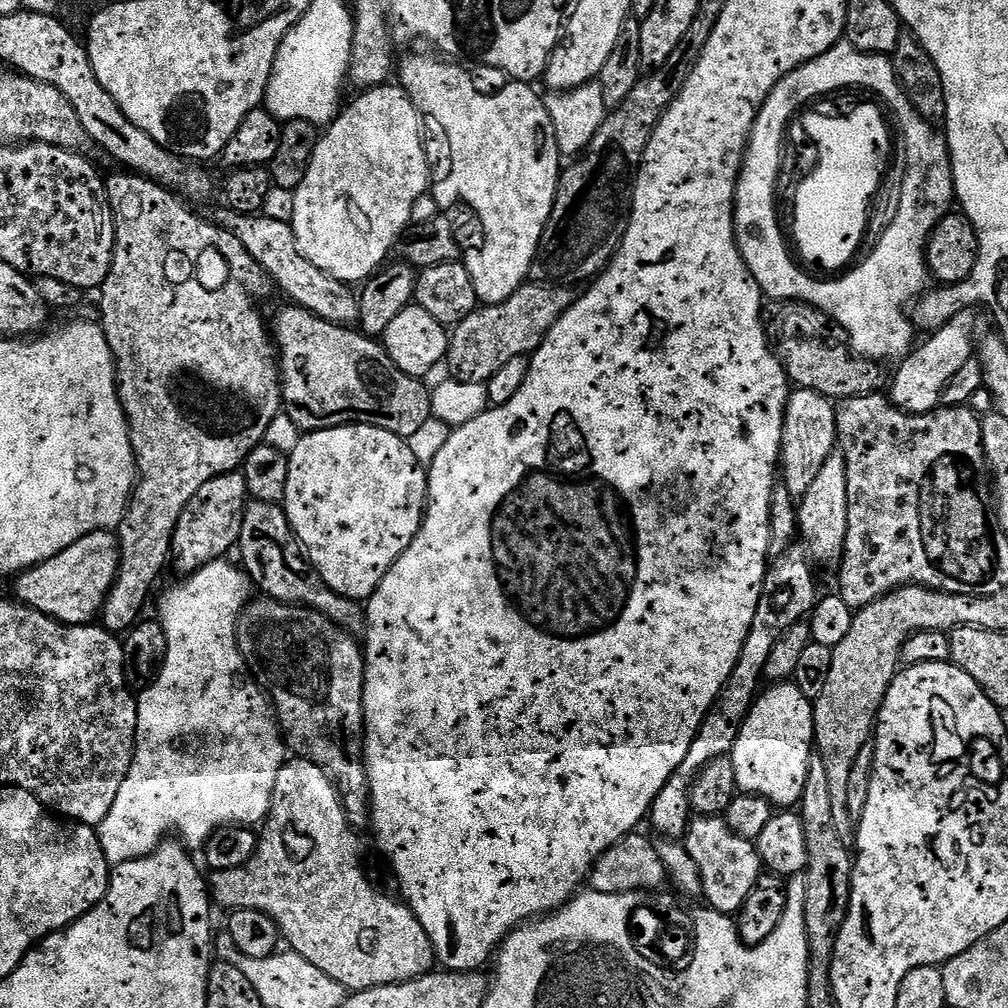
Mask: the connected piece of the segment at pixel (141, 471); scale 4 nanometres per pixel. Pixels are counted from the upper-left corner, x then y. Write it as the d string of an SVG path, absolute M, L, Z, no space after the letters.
M109 175L106 180L116 241L110 274L98 289L99 319L112 359L116 362L116 387L120 390L120 405L128 418L128 433L138 469L134 499L129 503L118 529L120 568L102 609L103 627L113 634L127 633L141 619L140 611L160 571L170 564L172 535L190 498L194 498L210 478L237 471L244 459L267 437L264 435L268 427L282 412L282 397L275 380L278 372L273 357L271 360L264 349L260 316L247 296L248 288L243 279L239 275L230 278L228 288L220 294L184 294L188 290L174 290L174 272L182 268L178 272L178 284L186 282L184 274L190 274L190 264L172 264L174 260L194 262L198 260L194 256L214 250L222 260L230 260L230 270L244 274L247 268L253 267L251 254L231 230L215 228L199 220L175 191L149 180L147 176L123 175Z

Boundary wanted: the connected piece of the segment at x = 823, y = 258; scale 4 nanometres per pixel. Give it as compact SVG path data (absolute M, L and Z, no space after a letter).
M858 84L836 86L834 92L818 92L810 98L804 98L795 108L802 116L802 122L798 124L798 142L812 140L812 148L816 153L812 160L803 164L795 152L797 141L784 136L777 143L781 153L777 157L776 180L776 199L779 201L776 206L776 230L780 230L778 239L782 242L787 260L816 264L812 268L824 268L826 280L842 278L842 272L851 272L854 267L852 255L859 250L860 239L875 242L879 240L881 232L886 230L889 213L884 213L882 205L872 204L872 199L883 190L887 180L903 181L909 175L910 167L904 161L909 151L905 144L908 131L899 123L897 110L883 93L868 92L868 96L862 96L862 86Z

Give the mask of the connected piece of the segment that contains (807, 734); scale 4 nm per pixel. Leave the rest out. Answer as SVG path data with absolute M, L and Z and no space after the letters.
M794 682L773 683L757 695L730 753L741 793L752 792L766 798L780 810L799 805L806 786L806 770L814 755L813 707L813 701L807 700Z

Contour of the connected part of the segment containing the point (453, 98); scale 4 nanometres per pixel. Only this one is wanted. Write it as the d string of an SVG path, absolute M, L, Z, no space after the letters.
M412 56L401 64L399 61L398 84L408 95L410 102L414 102L421 117L428 119L429 116L448 139L452 169L445 180L440 180L437 184L435 181L434 195L441 209L448 210L451 204L461 200L466 207L476 211L480 228L484 231L484 249L481 250L480 256L472 256L466 260L466 267L474 282L477 301L484 306L501 304L526 283L529 279L528 271L531 270L536 256L538 260L538 253L542 248L540 239L556 201L556 187L560 184L562 157L556 145L556 135L550 122L547 103L542 96L540 100L531 83L508 82L501 92L487 96L472 85L471 78L458 65L452 64L456 62L440 60Z

